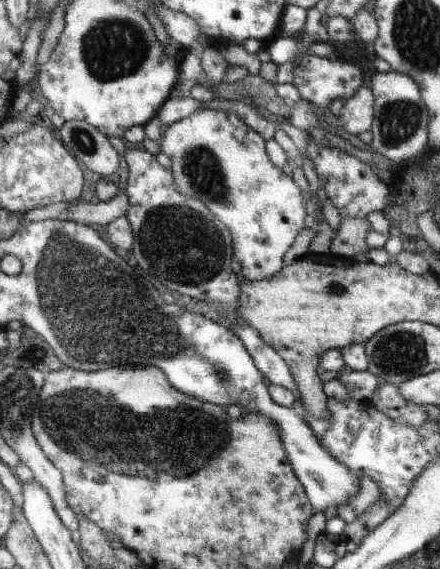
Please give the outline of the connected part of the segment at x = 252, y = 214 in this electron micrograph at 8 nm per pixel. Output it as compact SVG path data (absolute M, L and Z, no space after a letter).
M196 109L190 116L164 127L160 152L170 158L170 170L178 192L200 201L227 229L231 236L233 258L240 264L238 276L262 280L283 267L284 252L302 230L305 207L301 190L290 176L276 168L266 155L265 141L230 110Z

